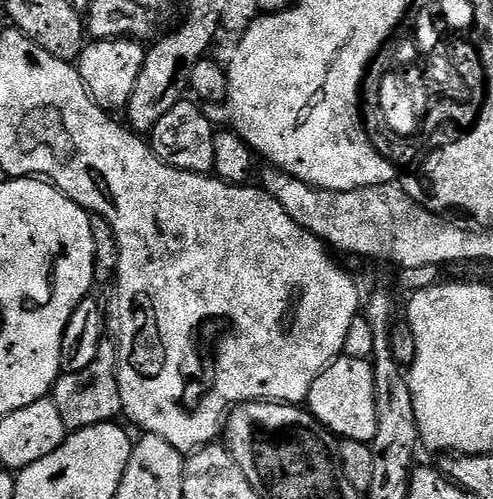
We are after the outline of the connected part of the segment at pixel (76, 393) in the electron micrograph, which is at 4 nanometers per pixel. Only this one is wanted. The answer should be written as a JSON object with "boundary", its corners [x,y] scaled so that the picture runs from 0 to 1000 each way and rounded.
{"boundary":[[[207,695],[195,719],[176,735],[126,745],[103,782],[103,802],[120,816],[134,862],[154,864],[187,852],[209,852],[247,834],[237,766],[237,703]]]}

